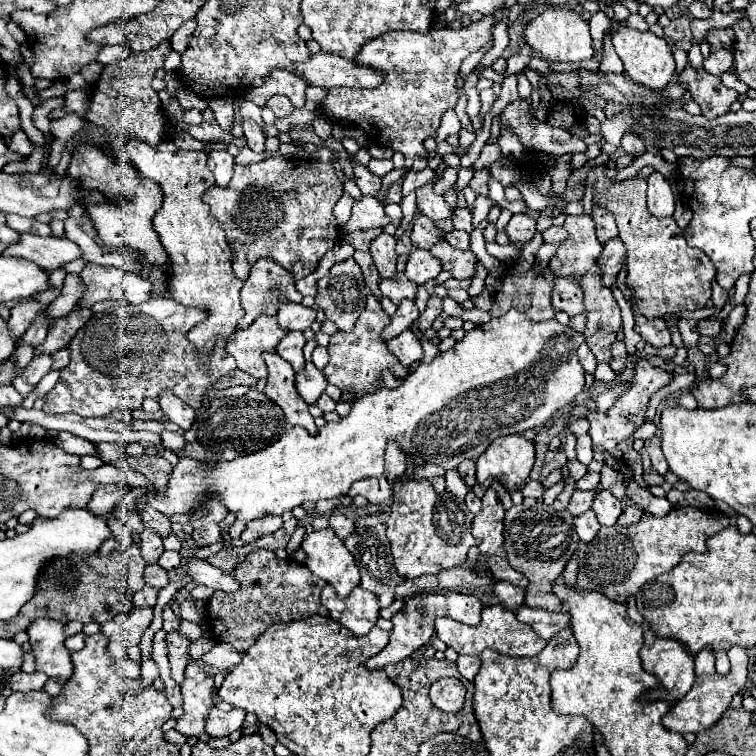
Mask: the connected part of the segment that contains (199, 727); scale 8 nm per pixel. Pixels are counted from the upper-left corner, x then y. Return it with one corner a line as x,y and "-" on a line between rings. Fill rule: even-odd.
188,663
186,667
186,679
180,685
182,687
182,709
184,715
176,721
174,729
186,737
202,735
204,733
204,717
212,703
212,687
214,679
196,663

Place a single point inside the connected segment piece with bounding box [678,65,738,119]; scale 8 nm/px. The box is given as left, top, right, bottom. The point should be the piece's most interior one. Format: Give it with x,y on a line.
715,99

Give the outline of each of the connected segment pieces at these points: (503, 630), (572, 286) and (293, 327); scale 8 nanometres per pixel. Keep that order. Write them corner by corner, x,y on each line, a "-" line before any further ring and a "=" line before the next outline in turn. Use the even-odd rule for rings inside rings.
504,605
486,607
482,611
482,623
478,627
462,625
454,619
440,617
440,619
436,619
436,637
460,655
464,655
464,653
466,655
480,655
486,647
490,647
490,649
494,649
498,653
504,653
504,655
510,655
510,657
532,657
532,655
538,655
546,647
546,641
540,639
532,631
532,627
520,623
516,619
514,611
508,611
=
556,279
552,289
552,307
554,311
566,311
570,317
582,313
582,291
572,279
=
282,303
276,315
278,323
286,331
304,331
316,321
316,311
302,303

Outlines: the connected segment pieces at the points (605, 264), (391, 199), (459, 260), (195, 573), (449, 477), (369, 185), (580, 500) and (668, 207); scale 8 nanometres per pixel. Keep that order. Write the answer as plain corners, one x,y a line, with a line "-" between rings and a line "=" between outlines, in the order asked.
616,237
604,245
604,251
597,260
597,266
604,273
602,281
606,287
612,287
616,283
616,277
624,265
626,265
626,247
622,239
=
404,171
402,179
398,179
398,181
390,187
390,191
388,191
388,195
386,195
386,203
400,203
400,201
402,201
402,181
404,181
406,173
408,173
408,171
=
448,241
436,243
430,253
440,259
442,267
452,273
454,279
472,279
476,275
476,255
472,251
458,251
=
190,557
188,565
186,565
186,573
196,583
212,587
212,589
220,589
220,591
226,591
226,593
234,593
234,591
240,589
240,581
236,581
232,575
228,575
228,573
212,567
210,563
196,559
196,557
=
456,469
446,471
446,487
448,487
448,491
450,491
452,495
456,495
458,499
464,499
464,495
470,491
470,489
464,485
464,481
462,481
462,477
460,477
460,473
458,473
=
352,162
354,167
354,173
356,173
355,182
358,183
360,191
364,191
364,195
378,195
380,191
380,177
378,175
372,175
364,165
360,163
=
576,489
574,495
572,495
572,501
570,501
570,505
568,505
568,511
570,511
572,515
580,515
580,513
588,511
588,509
592,507
594,495
596,495
594,491
580,491
580,489
=
652,173
646,181
648,181
648,211
654,217
672,217
674,193
668,181
660,173

